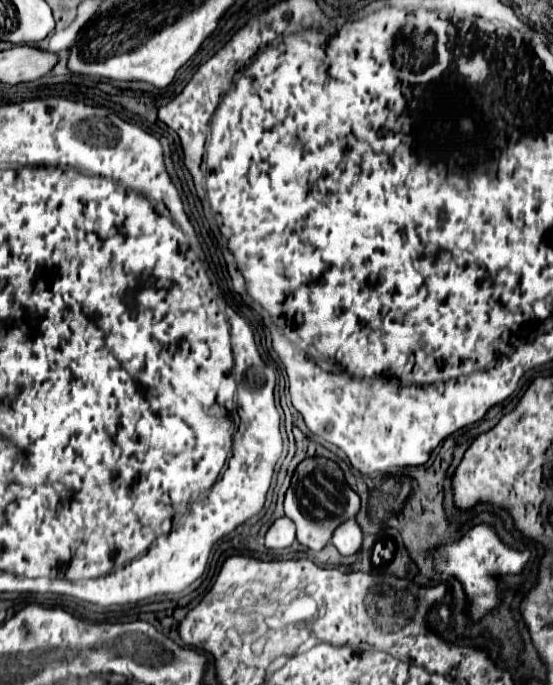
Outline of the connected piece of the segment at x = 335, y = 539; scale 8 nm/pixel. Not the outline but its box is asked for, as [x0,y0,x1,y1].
[332,520,362,556]

